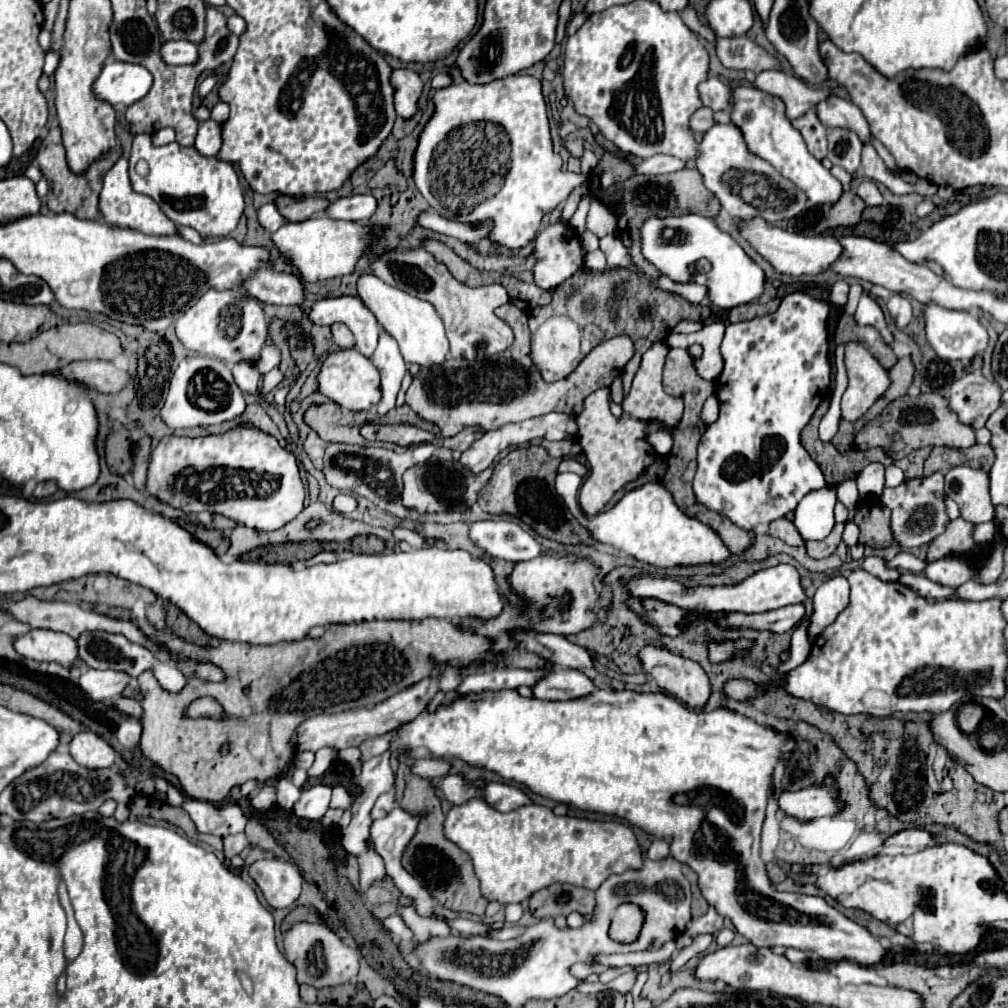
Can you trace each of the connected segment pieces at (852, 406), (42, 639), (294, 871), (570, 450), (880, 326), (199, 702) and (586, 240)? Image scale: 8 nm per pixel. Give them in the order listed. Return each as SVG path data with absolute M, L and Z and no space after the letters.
M845 343L845 367L849 385L841 399L843 419L859 419L889 387L887 371L859 343Z
M31 629L29 633L15 637L13 647L21 657L33 661L57 661L65 667L79 663L75 639L51 629Z
M259 859L251 865L249 875L263 891L271 907L291 907L301 893L303 875L297 865L279 859Z
M537 439L537 443L541 443L551 457L575 457L575 455L581 453L581 447L579 447L577 439L565 439L565 441Z
M863 293L861 299L859 299L859 305L857 305L857 311L855 311L855 321L857 325L871 325L879 331L881 339L891 345L893 343L893 335L891 331L887 329L887 323L885 323L885 317L883 317L883 311L881 307L877 305L877 301L869 295L869 293Z
M199 697L195 701L191 701L191 705L185 709L185 715L191 719L197 717L209 717L209 719L225 719L225 711L223 705L217 699L211 697Z
M585 231L579 237L579 241L581 241L581 247L584 253L597 250L597 247L599 247L599 239L595 235L591 235L591 231Z

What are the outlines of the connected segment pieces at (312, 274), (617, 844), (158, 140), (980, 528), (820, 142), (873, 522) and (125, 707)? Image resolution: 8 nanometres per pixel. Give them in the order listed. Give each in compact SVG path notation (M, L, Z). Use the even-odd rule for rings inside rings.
M311 217L305 219L301 223L285 223L281 225L273 235L271 241L277 247L281 257L287 257L289 263L299 271L301 281L307 283L315 283L315 281L323 281L323 279L331 279L331 277L341 277L353 271L357 257L365 251L365 247L369 247L369 227L365 223L357 223L357 221L333 221L333 219L323 219L323 217Z
M475 797L449 809L443 833L471 857L483 897L503 905L521 903L551 883L571 883L595 891L609 875L639 869L643 863L637 839L628 824L557 817L543 805L501 813L481 797Z
M165 127L165 129L159 129L157 133L153 133L155 145L167 145L167 143L173 143L173 141L175 141L175 131L171 127Z
M991 521L977 524L973 535L975 535L977 543L991 543L996 536L996 527Z
M815 109L807 111L805 115L801 115L799 119L793 121L793 127L801 131L809 153L815 159L823 161L827 157L827 127L819 121L817 111Z
M869 497L861 499L857 503L857 513L855 513L855 523L861 529L859 543L875 549L891 545L893 539L889 529L889 517L891 511L885 505L881 505L877 499L873 501L869 501Z
M121 697L121 699L115 703L115 707L117 707L119 711L123 711L123 713L135 717L135 719L141 719L141 715L143 715L143 707L141 707L141 703L139 703L137 699Z

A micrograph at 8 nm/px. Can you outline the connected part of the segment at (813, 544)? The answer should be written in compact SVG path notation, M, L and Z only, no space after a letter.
M837 523L835 529L821 541L807 541L807 553L813 557L813 559L823 559L823 557L829 557L835 553L837 545L841 543L841 533L843 533L843 523Z

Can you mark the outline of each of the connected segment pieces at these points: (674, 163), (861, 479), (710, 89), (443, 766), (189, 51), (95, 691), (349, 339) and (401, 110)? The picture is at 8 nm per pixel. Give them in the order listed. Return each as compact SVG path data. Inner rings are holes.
M653 155L649 159L643 159L639 165L635 165L635 173L641 175L661 175L683 169L685 163L681 159L675 159L671 155Z
M869 463L857 477L857 487L861 497L867 497L867 495L879 497L885 485L883 475L885 475L885 467L881 463Z
M709 75L705 81L699 83L699 95L705 107L713 109L713 111L721 111L729 107L729 95L731 95L731 87L725 85L719 77Z
M419 759L413 763L411 767L417 775L421 777L427 777L427 779L441 779L449 773L451 769L451 763L447 759Z
M167 41L161 45L161 59L167 65L189 65L197 57L197 47L191 41Z
M87 669L79 677L79 687L93 699L107 705L113 703L121 696L121 691L131 679L127 675L119 675L119 671L95 671Z
M333 323L331 325L331 335L333 335L335 345L339 345L339 347L353 347L355 345L353 333L343 323Z
M393 69L391 85L395 89L395 111L401 117L411 117L417 111L417 99L421 95L423 83L419 75L411 69Z

